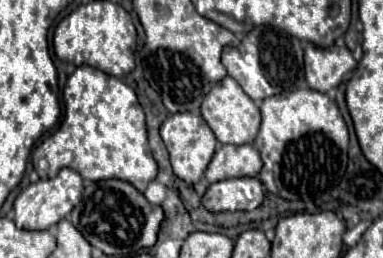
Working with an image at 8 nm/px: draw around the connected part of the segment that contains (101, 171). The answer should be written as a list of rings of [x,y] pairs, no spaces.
[[[79,65],[63,89],[65,117],[59,129],[49,135],[33,153],[35,170],[41,179],[53,179],[63,167],[75,169],[83,179],[123,179],[141,193],[157,175],[157,163],[147,143],[145,113],[135,91],[117,77],[89,65]]]

